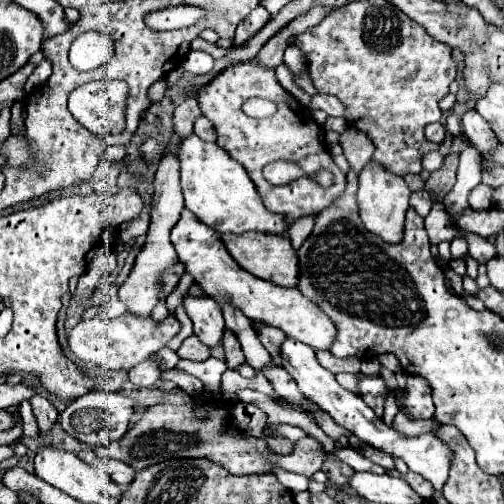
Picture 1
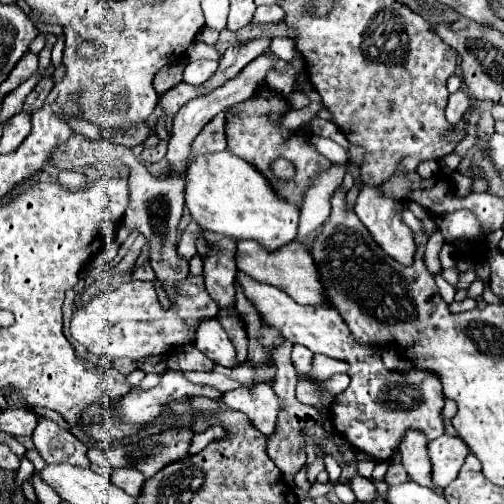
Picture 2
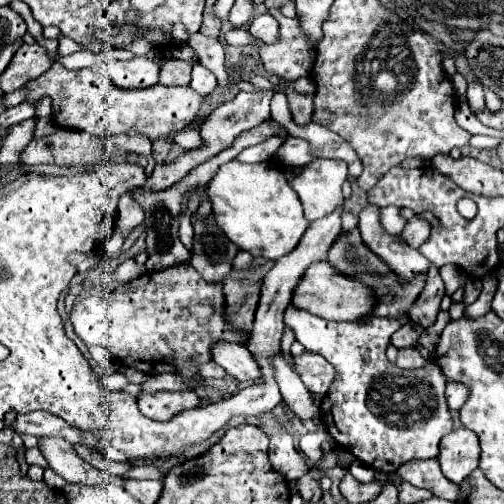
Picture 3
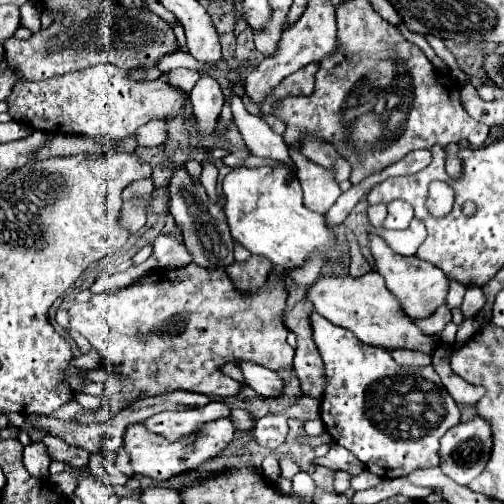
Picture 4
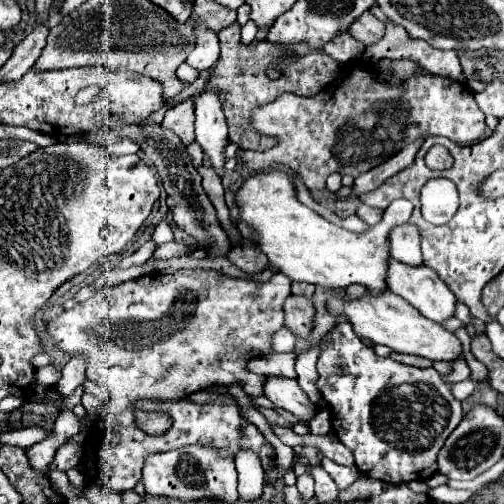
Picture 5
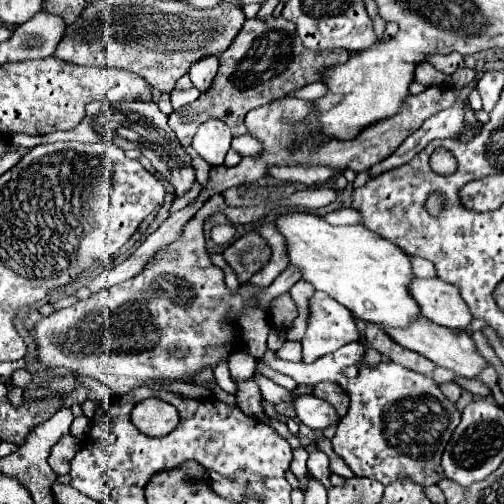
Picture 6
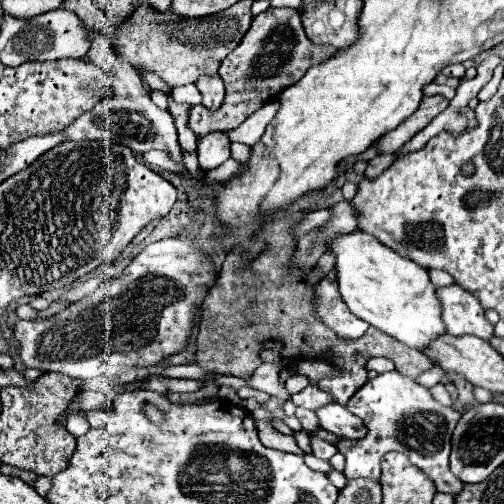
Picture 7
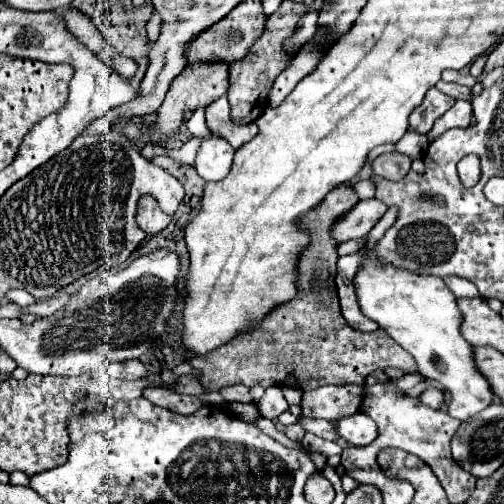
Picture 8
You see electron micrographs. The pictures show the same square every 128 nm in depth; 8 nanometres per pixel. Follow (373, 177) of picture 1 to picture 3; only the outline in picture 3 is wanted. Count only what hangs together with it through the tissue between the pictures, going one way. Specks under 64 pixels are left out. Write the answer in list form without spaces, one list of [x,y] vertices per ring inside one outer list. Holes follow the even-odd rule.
[[[368,204],[360,212],[358,228],[360,228],[364,244],[376,256],[380,256],[388,264],[388,268],[396,276],[400,276],[400,280],[404,280],[404,284],[408,280],[414,280],[416,276],[426,276],[428,274],[430,262],[418,250],[406,246],[400,240],[400,236],[386,234],[384,228],[380,226],[380,210],[374,208],[372,204]]]

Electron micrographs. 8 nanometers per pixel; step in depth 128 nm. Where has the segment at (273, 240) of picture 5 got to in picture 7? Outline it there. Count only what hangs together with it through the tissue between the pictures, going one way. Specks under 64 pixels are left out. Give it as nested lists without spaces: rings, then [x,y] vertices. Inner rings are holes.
[[[356,230],[346,236],[338,236],[330,242],[328,250],[336,254],[336,270],[338,270],[338,288],[340,294],[350,308],[354,316],[368,322],[370,326],[386,332],[388,336],[394,336],[398,342],[424,350],[428,348],[436,338],[446,334],[444,322],[442,322],[442,308],[440,300],[436,298],[436,286],[430,282],[430,274],[426,268],[420,268],[416,262],[402,258],[400,254],[392,252],[384,244],[380,244],[372,234],[366,234],[362,230]]]

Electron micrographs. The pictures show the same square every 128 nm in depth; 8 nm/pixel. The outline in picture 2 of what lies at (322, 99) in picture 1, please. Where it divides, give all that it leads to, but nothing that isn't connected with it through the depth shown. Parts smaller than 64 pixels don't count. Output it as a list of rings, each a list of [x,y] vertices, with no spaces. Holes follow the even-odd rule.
[[[312,102],[312,104],[310,104],[308,108],[304,108],[304,110],[288,110],[288,114],[282,116],[280,124],[282,124],[284,128],[288,128],[288,130],[296,130],[296,128],[300,128],[304,122],[308,122],[310,118],[314,118],[320,108],[322,108],[322,104]]]

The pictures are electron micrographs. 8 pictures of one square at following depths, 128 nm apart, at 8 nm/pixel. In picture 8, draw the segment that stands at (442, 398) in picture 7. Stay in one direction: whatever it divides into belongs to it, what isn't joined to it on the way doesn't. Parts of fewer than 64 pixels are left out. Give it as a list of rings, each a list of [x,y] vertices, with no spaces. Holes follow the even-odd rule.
[[[426,388],[422,394],[420,394],[420,402],[424,402],[426,406],[430,408],[440,408],[442,404],[442,392],[438,388]]]

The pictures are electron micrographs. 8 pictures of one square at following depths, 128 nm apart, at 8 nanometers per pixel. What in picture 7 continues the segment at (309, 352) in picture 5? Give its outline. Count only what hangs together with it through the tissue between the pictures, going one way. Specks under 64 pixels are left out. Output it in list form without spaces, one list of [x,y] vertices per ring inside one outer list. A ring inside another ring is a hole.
[[[332,270],[316,288],[316,312],[324,320],[328,328],[332,328],[340,338],[360,338],[368,330],[360,318],[348,312],[344,300],[340,300],[340,292],[336,288],[336,270]]]

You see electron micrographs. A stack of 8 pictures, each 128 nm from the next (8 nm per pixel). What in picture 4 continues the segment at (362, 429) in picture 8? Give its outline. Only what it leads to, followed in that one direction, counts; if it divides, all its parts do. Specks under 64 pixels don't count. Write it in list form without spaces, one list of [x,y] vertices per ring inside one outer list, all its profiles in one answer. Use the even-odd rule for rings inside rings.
[[[238,362],[244,374],[244,382],[254,388],[264,398],[276,398],[284,392],[284,378],[278,372],[272,372],[254,362]]]

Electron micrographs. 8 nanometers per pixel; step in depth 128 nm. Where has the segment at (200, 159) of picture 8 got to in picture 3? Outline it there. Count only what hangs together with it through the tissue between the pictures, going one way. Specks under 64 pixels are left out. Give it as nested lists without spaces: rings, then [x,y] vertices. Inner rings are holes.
[[[196,64],[192,70],[192,90],[200,96],[210,96],[216,90],[216,78],[210,70],[206,70],[202,64]],[[271,136],[264,142],[244,149],[236,159],[242,163],[256,163],[269,160],[284,143],[284,138]]]

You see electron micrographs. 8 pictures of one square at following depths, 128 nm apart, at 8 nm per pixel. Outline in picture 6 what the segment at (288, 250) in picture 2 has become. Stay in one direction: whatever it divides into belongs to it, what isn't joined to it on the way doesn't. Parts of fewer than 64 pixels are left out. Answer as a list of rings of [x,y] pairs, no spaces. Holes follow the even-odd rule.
[[[418,318],[416,322],[410,324],[410,328],[406,330],[396,330],[396,328],[386,328],[386,332],[404,348],[418,352],[426,358],[430,358],[436,366],[448,368],[458,376],[464,378],[476,378],[482,374],[482,370],[488,366],[488,362],[478,354],[476,344],[472,340],[470,334],[466,334],[464,330],[450,330],[450,328],[442,328],[432,324],[428,318]]]

